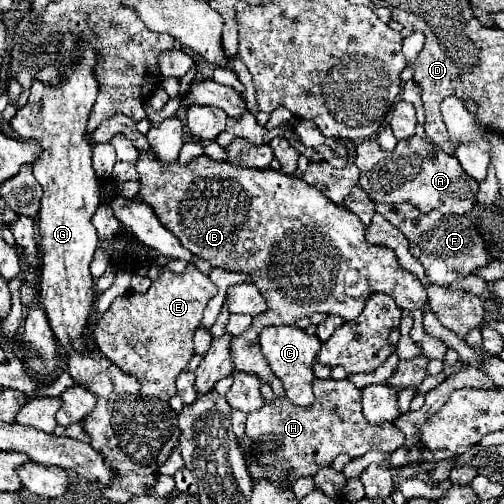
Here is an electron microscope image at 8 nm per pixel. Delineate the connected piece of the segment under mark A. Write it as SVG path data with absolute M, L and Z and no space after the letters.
M427 137L399 141L393 151L383 151L375 139L365 139L355 147L355 165L361 171L359 185L373 203L411 203L421 213L437 209L441 213L465 215L475 205L479 183L469 177L453 155L437 149Z

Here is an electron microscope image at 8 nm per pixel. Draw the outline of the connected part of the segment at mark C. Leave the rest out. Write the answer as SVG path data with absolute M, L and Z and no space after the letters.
M295 325L265 327L261 331L259 339L261 339L261 353L267 359L275 377L281 379L289 401L293 401L295 405L301 405L301 407L311 407L315 401L313 389L311 389L311 383L315 379L313 361L321 349L321 341L315 335L307 335L303 329L299 329Z

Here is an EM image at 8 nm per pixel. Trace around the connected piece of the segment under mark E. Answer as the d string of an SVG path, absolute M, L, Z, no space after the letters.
M187 265L181 275L161 269L145 295L129 291L111 303L95 323L95 343L107 359L141 383L143 395L169 401L177 393L177 375L185 371L195 355L193 333L201 325L209 299L215 295L217 287L195 265Z

